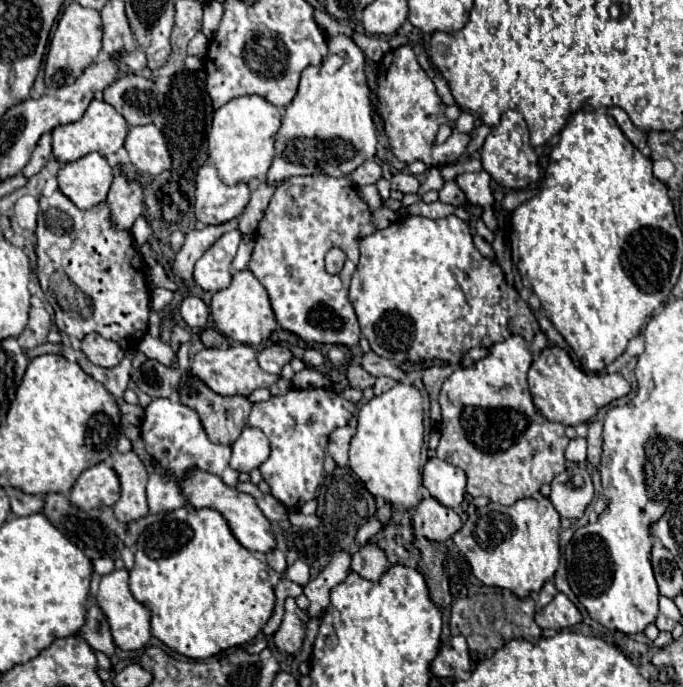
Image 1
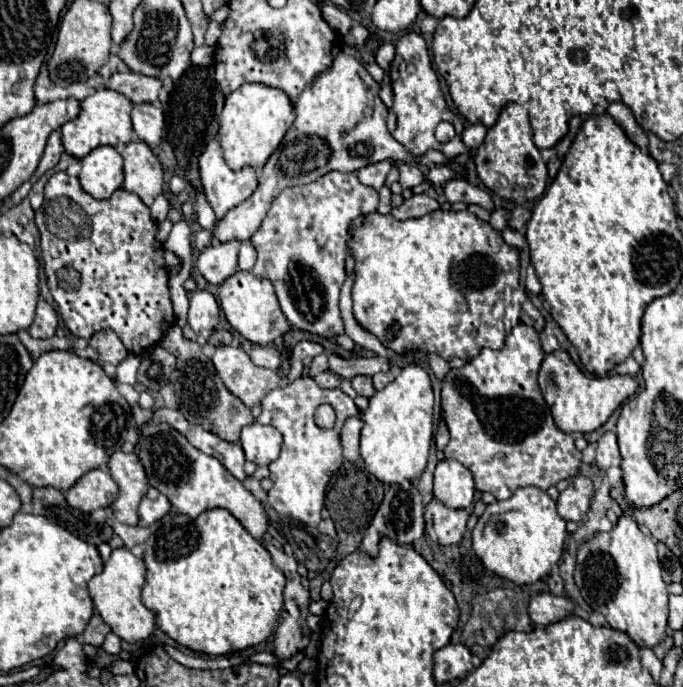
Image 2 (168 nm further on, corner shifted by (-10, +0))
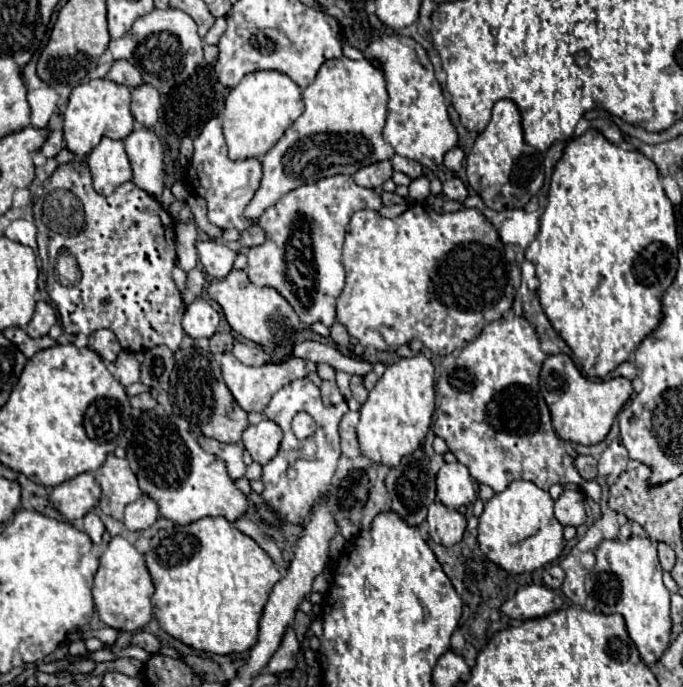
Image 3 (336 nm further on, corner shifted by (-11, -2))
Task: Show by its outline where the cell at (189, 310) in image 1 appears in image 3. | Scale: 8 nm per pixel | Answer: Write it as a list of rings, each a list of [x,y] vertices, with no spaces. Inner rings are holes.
[[[203,298],[193,300],[183,316],[183,330],[191,338],[211,338],[219,324],[219,312]]]

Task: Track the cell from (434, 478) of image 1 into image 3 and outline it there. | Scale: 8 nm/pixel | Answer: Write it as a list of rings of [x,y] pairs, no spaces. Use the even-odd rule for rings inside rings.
[[[443,464],[437,474],[437,500],[441,500],[447,508],[461,508],[475,502],[475,482],[469,470],[459,464]]]

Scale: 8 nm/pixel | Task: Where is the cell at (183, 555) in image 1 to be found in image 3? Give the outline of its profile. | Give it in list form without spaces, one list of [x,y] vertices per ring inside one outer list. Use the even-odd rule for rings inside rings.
[[[207,516],[187,526],[171,524],[151,538],[151,550],[145,554],[145,562],[155,586],[151,596],[153,614],[167,634],[195,650],[211,654],[237,654],[255,646],[263,608],[273,586],[281,580],[281,572],[257,542],[239,532],[235,524],[223,516]]]

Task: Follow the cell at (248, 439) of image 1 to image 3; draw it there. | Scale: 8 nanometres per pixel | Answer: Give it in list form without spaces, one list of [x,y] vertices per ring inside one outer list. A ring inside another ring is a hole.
[[[261,420],[255,426],[247,426],[247,430],[243,432],[243,446],[251,454],[251,458],[263,466],[277,456],[281,438],[283,432],[275,422]]]

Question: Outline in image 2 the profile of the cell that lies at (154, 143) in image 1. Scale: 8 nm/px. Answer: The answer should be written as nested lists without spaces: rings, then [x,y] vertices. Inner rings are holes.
[[[134,104],[132,112],[134,134],[148,146],[158,146],[164,128],[164,114],[156,104]]]

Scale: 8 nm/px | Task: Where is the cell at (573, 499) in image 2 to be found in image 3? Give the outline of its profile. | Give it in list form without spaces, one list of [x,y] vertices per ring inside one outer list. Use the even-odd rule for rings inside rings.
[[[563,490],[555,502],[555,518],[563,526],[581,526],[587,520],[585,496],[581,490]]]

